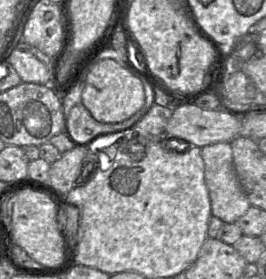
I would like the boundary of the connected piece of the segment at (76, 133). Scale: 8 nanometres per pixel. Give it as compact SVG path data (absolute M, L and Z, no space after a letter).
M144 102L144 106L125 122L108 124L96 121L82 103L76 104L66 118L70 139L76 146L86 147L98 139L111 135L116 130L134 125L149 109Z

